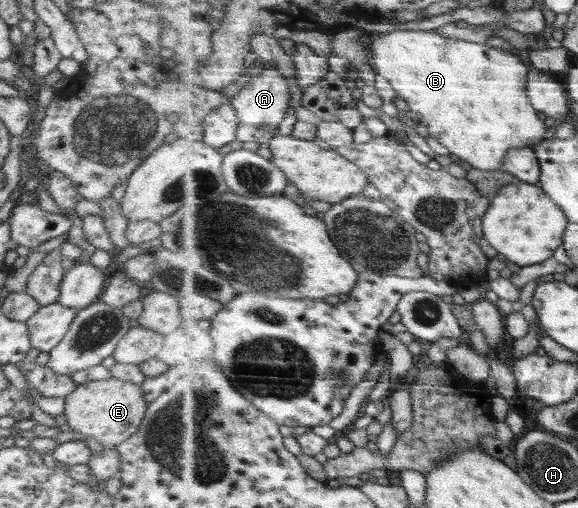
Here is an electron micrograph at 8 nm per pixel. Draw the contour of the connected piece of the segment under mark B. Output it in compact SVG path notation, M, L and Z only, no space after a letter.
M395 30L389 33L382 33L372 36L371 63L377 74L385 77L392 85L393 89L408 104L412 112L420 117L420 122L428 128L430 136L435 137L442 145L449 149L451 153L457 155L462 161L466 161L474 168L482 170L500 170L505 166L505 159L508 152L516 148L530 147L531 144L537 145L538 140L546 140L551 137L553 128L547 128L546 122L540 120L538 110L528 98L528 74L530 74L531 65L526 57L518 52L510 50L500 50L487 43L478 43L469 40L460 40L454 37L446 37L438 31L426 30Z

